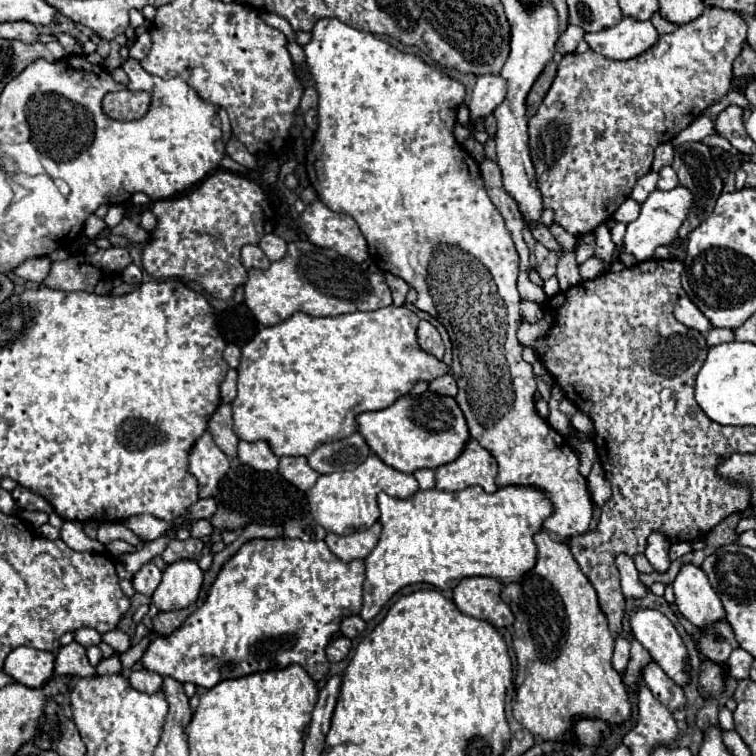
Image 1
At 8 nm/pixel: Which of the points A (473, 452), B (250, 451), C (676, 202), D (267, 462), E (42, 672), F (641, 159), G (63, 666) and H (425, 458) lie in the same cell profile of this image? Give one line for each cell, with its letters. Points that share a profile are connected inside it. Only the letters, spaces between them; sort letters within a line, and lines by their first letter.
A
B D
C
E
F
G
H

